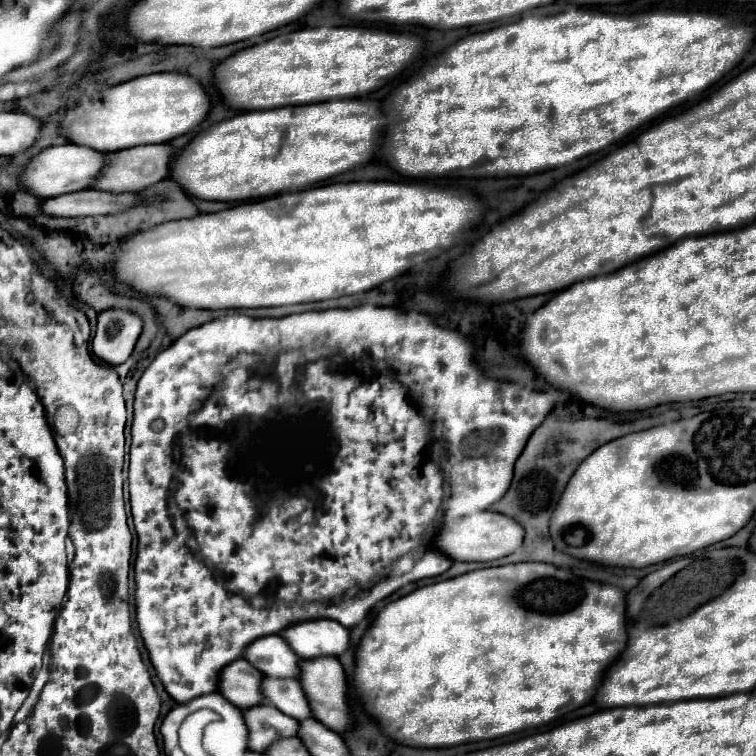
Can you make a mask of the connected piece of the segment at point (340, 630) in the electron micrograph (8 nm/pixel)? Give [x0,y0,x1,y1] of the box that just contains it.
[281,619,349,659]

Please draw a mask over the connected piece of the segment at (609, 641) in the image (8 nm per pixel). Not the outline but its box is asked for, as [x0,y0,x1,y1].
[357,563,627,748]

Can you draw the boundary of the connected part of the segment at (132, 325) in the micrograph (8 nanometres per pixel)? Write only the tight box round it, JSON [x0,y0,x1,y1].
[93,309,143,365]

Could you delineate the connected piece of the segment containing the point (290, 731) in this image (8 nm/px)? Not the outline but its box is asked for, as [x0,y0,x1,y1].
[243,705,299,753]

